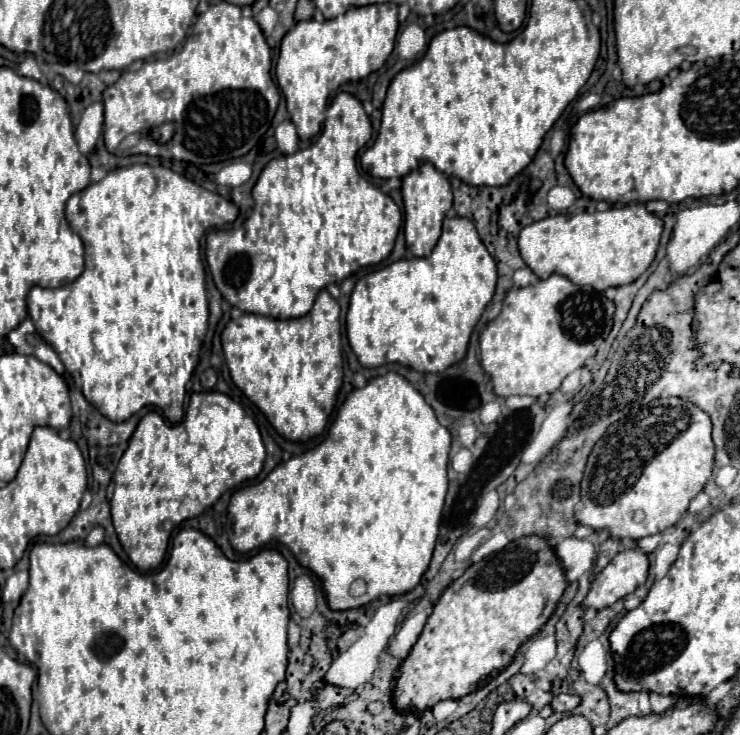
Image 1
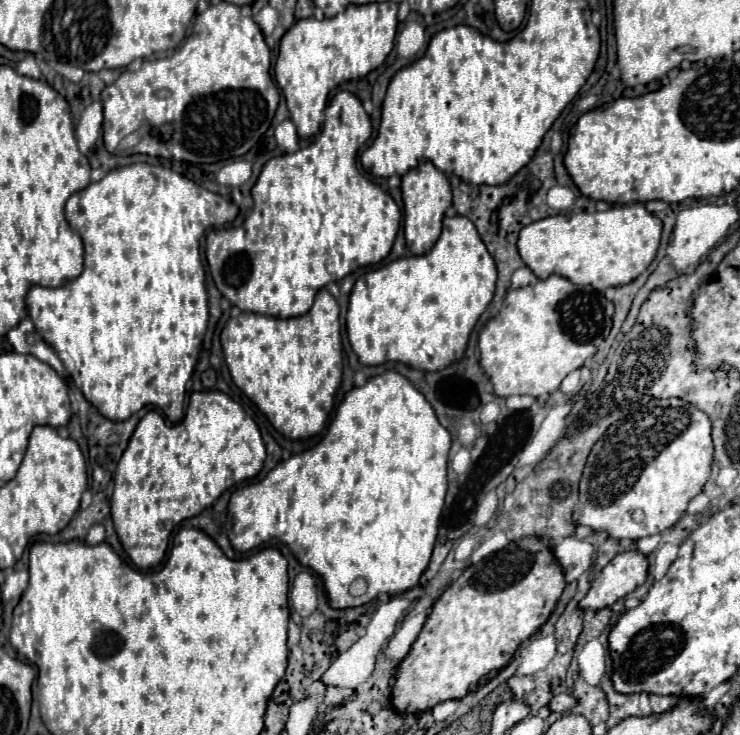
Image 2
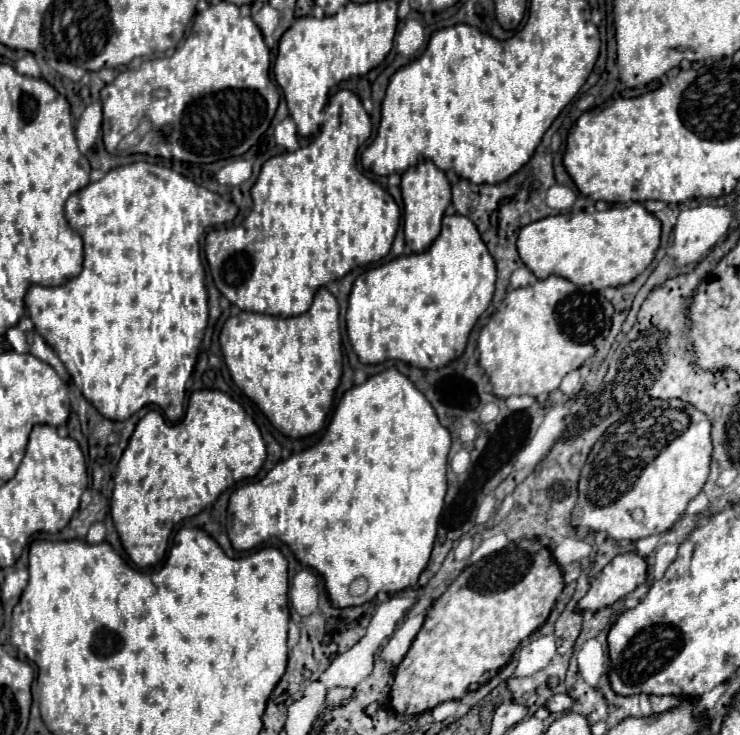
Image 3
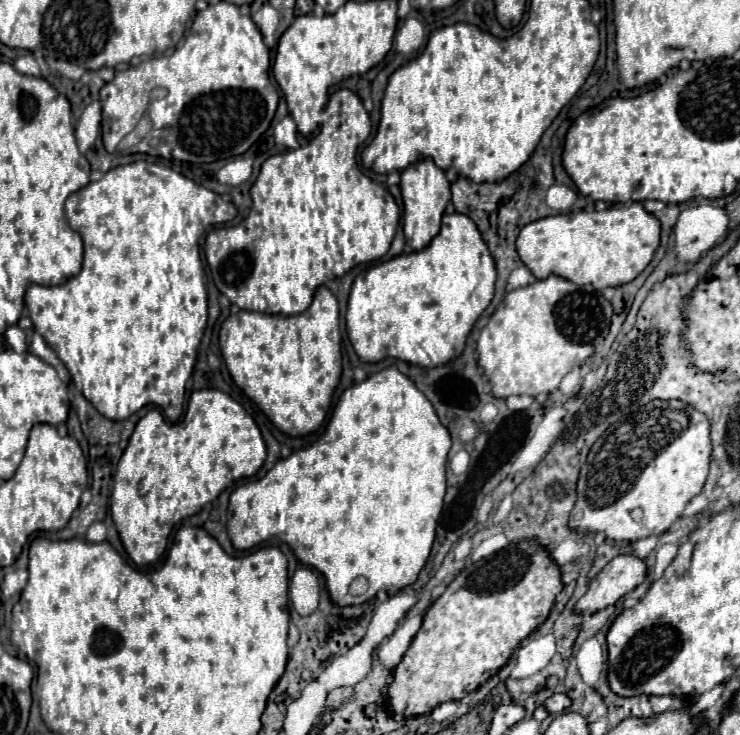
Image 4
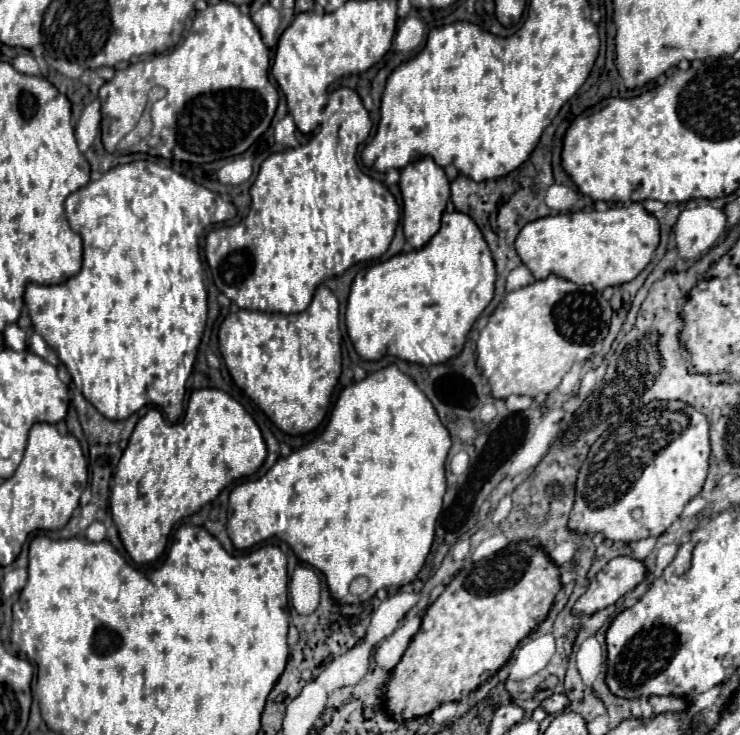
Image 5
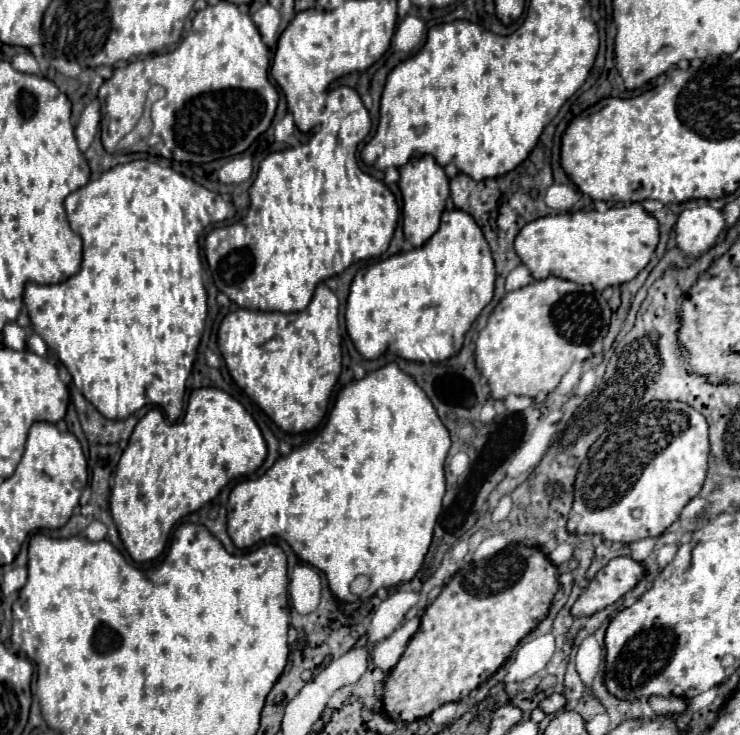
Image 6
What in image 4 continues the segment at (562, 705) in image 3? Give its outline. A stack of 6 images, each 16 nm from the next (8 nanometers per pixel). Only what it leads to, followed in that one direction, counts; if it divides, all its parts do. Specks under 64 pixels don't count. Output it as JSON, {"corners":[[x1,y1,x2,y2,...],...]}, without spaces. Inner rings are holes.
{"corners":[[554,694,542,704,550,714,560,714,570,706,570,698,566,694]]}

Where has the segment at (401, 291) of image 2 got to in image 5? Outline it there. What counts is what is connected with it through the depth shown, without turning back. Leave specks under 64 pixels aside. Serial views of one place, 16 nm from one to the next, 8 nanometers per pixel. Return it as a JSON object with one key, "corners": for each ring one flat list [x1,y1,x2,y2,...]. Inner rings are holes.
{"corners":[[458,210,444,212,440,230,424,248,396,254,356,274,346,308,348,336,364,360,378,360,384,354,392,354,416,364,440,364,458,356,464,348,468,330,494,296,494,282,494,260,476,222]]}

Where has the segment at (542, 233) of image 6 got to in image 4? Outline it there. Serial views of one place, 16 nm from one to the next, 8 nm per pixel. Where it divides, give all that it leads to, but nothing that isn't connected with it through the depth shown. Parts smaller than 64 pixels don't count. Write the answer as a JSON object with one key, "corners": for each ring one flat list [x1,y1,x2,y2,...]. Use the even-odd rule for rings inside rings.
{"corners":[[632,202,604,212,580,210,576,214,570,212,534,220,520,230,516,250,538,280,554,274,574,284,590,284,596,290,604,290,634,280,650,264,658,242,660,222,646,212,640,202]]}

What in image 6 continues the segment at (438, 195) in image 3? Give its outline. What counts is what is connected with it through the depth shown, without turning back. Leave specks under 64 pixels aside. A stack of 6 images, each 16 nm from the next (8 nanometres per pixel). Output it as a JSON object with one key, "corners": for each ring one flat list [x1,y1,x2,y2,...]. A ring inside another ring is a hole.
{"corners":[[414,156,408,164,400,168,400,180,398,180,400,192,402,192,402,226,404,236,410,246,424,244,440,226,440,214,446,206,446,200,450,196,448,188,448,176,444,174,444,168,432,158,432,156]]}

